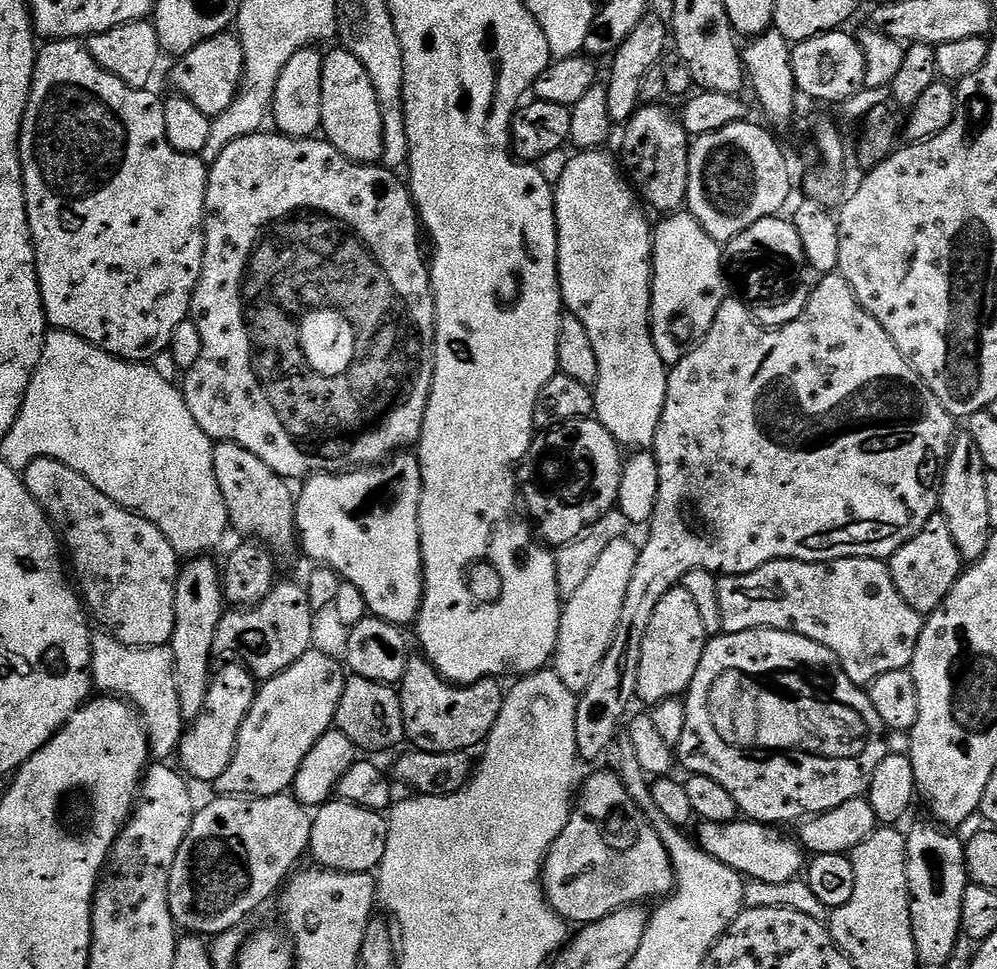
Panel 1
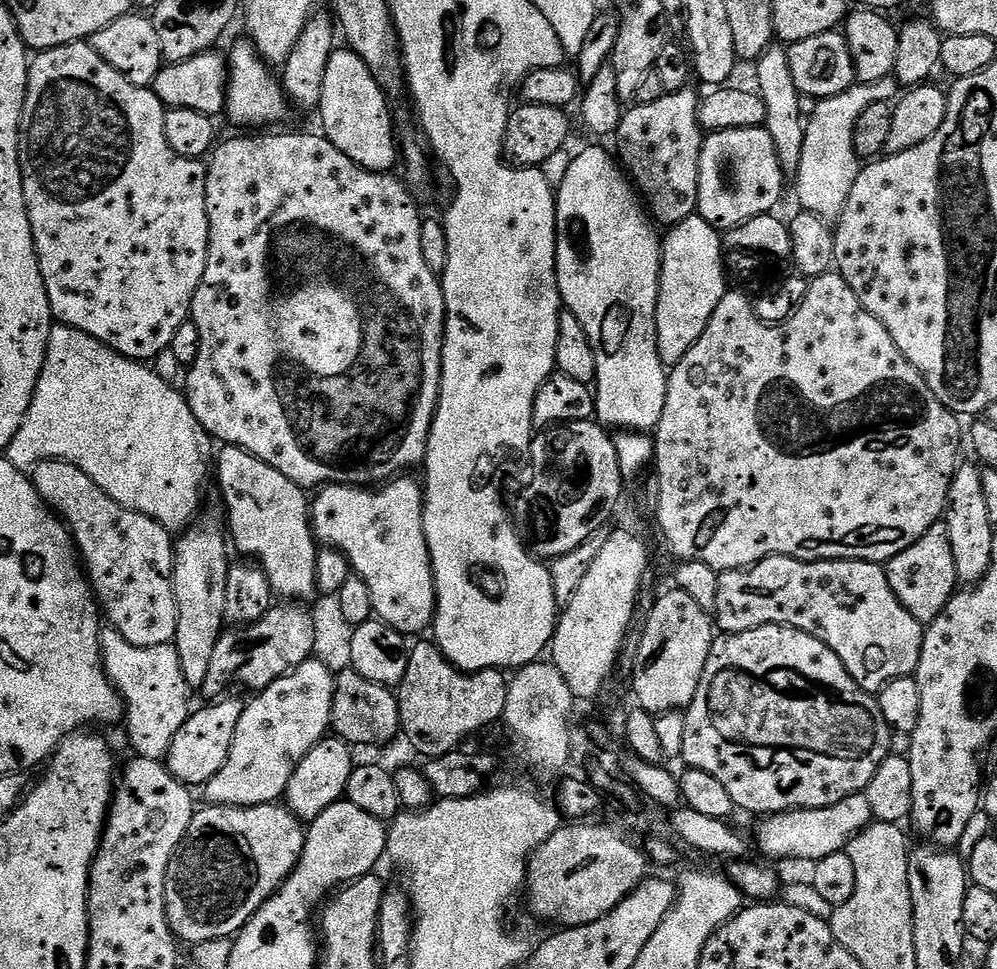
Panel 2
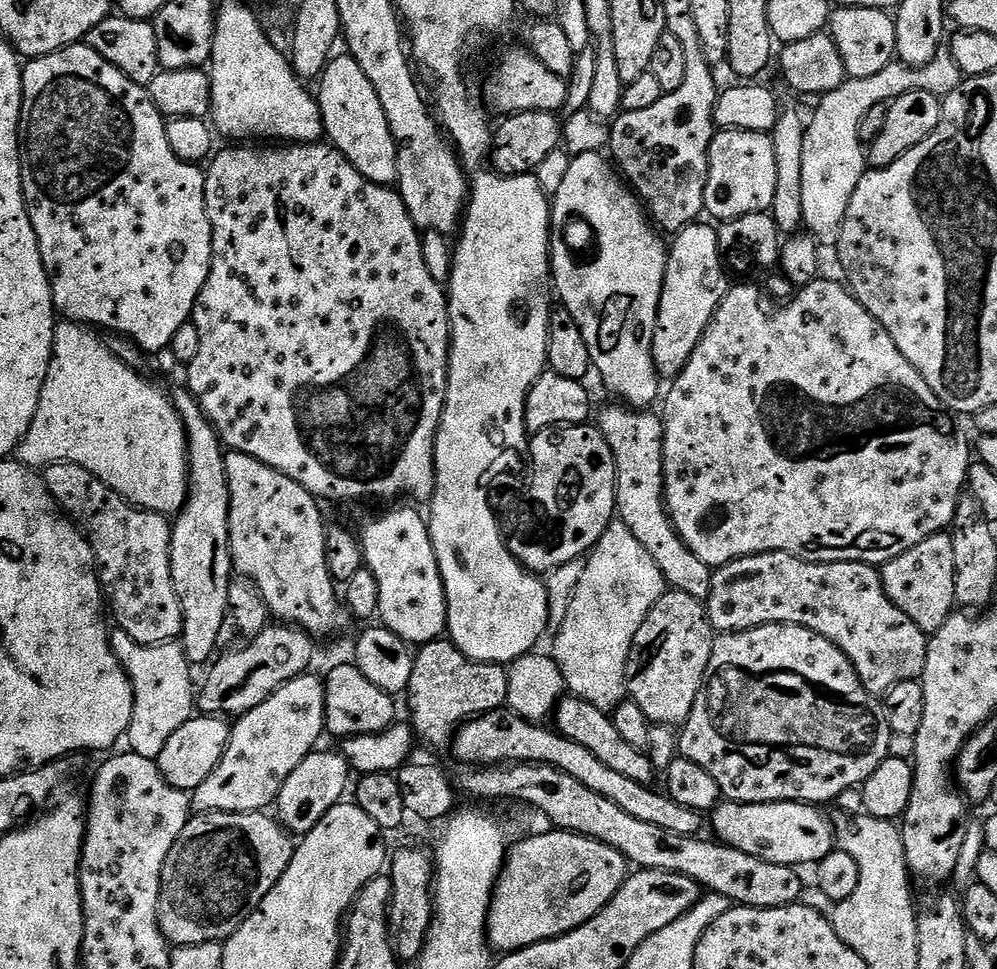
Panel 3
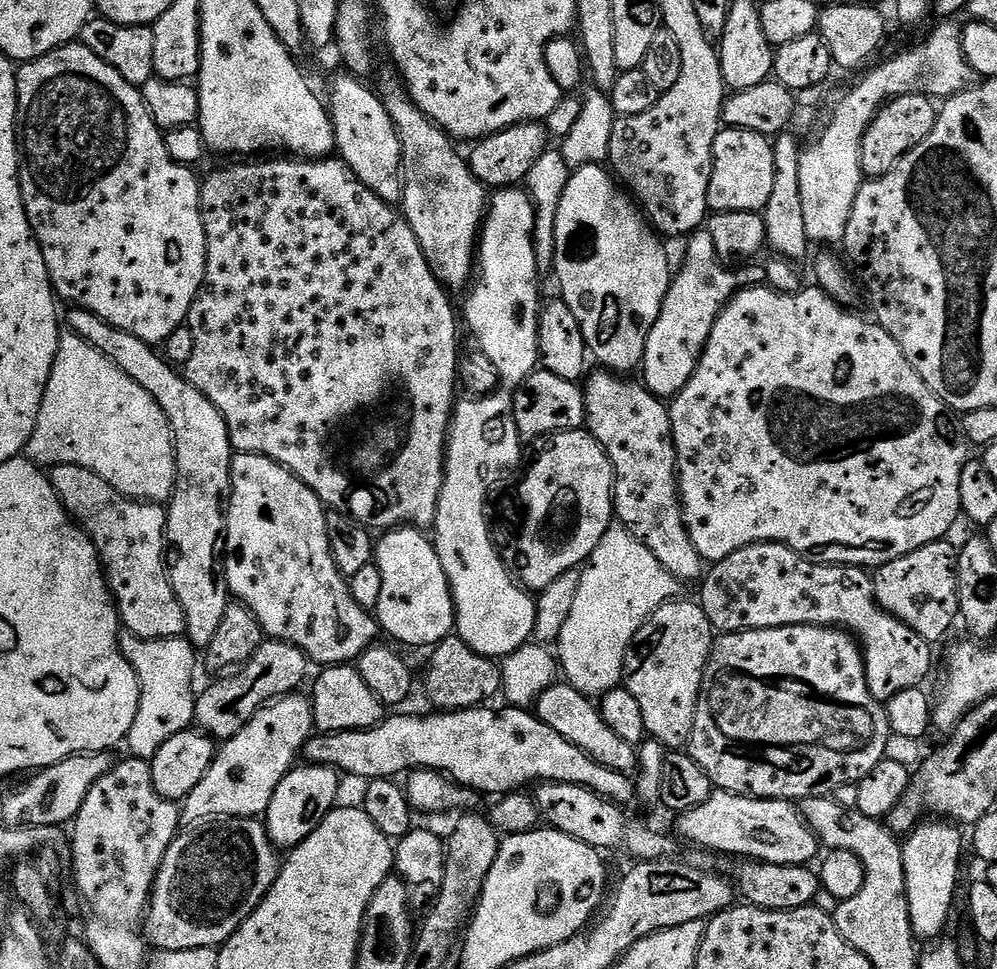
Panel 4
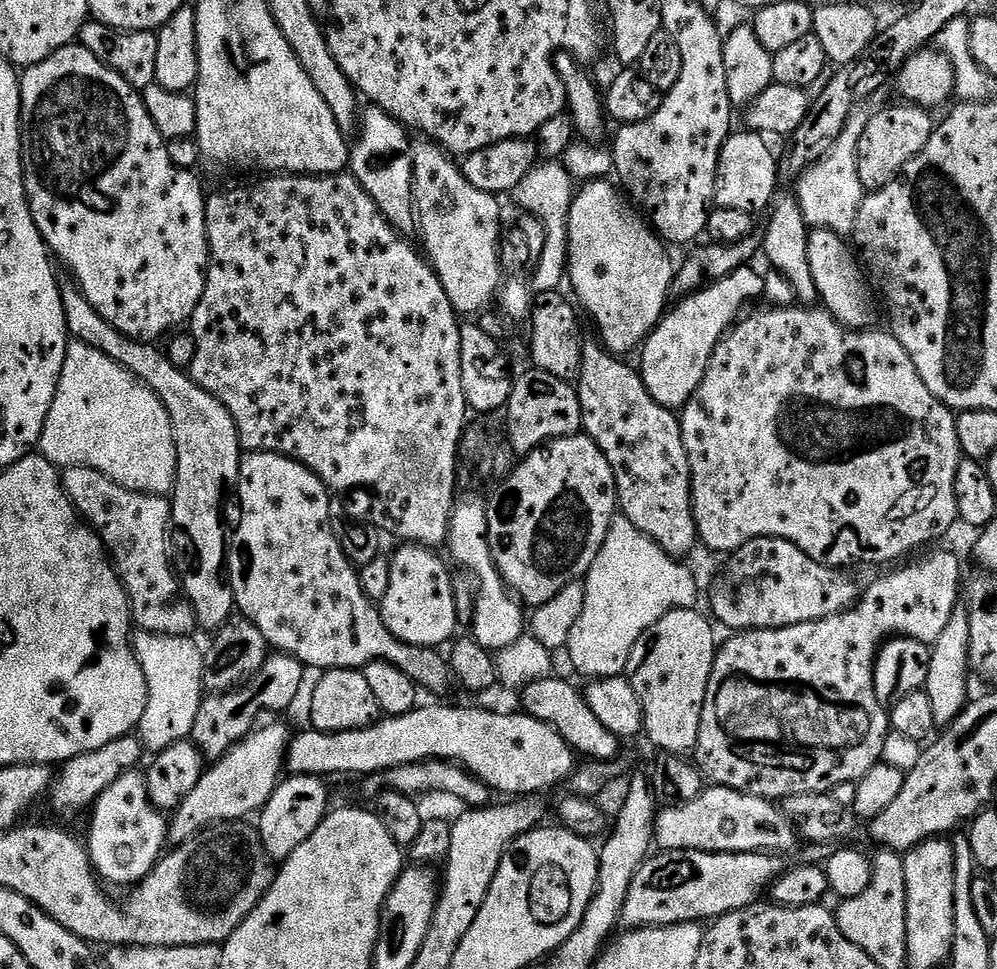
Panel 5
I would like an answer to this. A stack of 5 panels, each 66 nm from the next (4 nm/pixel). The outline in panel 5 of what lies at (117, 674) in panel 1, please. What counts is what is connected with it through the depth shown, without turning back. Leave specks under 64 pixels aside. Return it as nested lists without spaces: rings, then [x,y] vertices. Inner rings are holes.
[[[143,630],[132,636],[132,649],[136,651],[138,662],[142,666],[142,674],[146,674],[146,710],[138,725],[138,739],[143,751],[155,754],[174,746],[180,740],[188,740],[194,730],[194,718],[198,718],[198,706],[206,695],[204,686],[204,653],[203,647],[195,644],[192,636],[171,636],[170,634],[154,634]]]

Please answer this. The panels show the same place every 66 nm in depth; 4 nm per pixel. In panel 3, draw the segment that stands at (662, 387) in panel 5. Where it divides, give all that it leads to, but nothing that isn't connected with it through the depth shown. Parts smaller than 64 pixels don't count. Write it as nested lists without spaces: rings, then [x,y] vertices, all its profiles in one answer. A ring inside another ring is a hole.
[[[704,223],[691,224],[675,233],[673,240],[676,241],[668,248],[668,265],[652,347],[656,370],[664,378],[675,378],[690,362],[690,356],[730,287],[730,281],[724,277],[726,265],[718,246],[718,231],[711,223]]]

